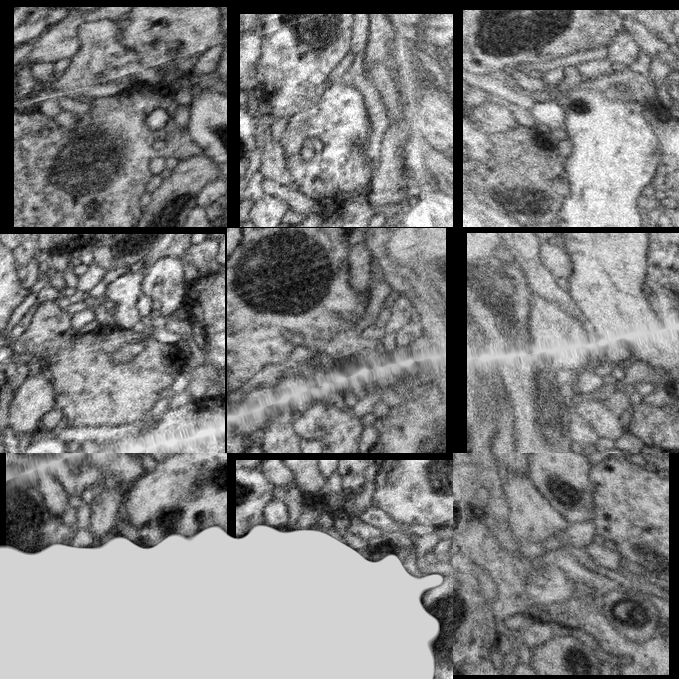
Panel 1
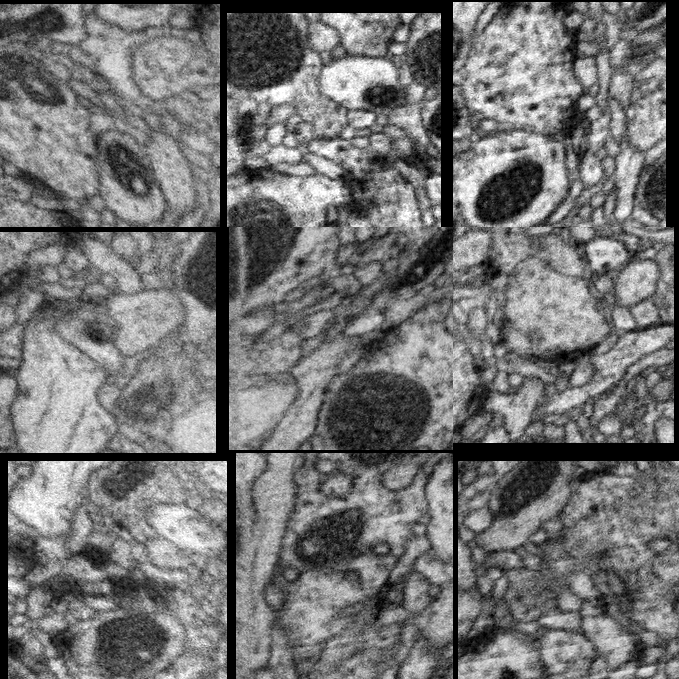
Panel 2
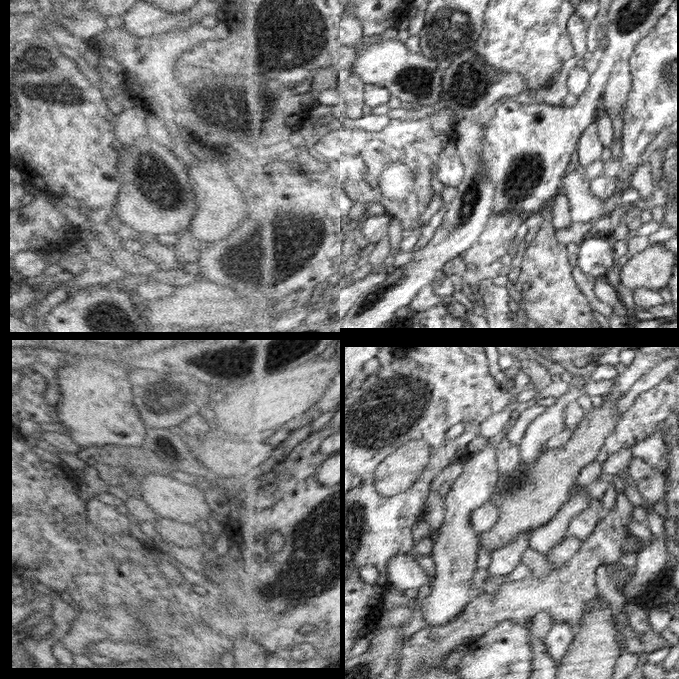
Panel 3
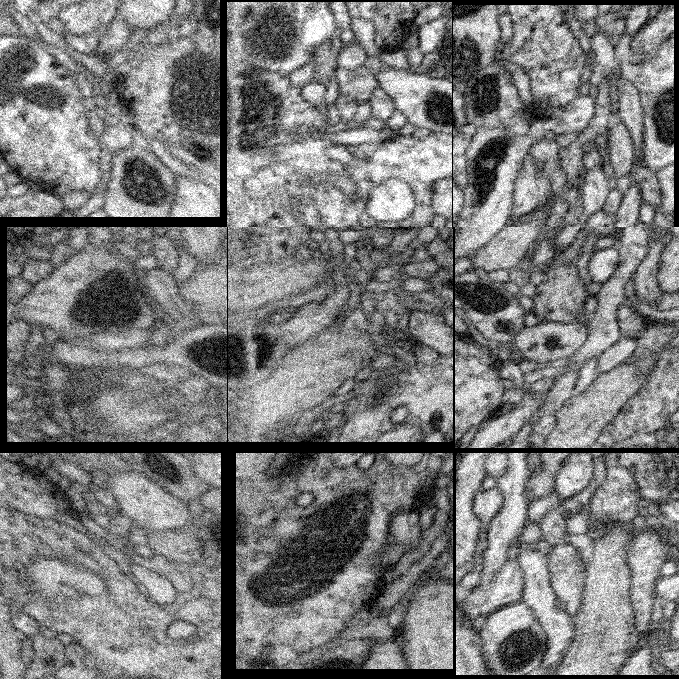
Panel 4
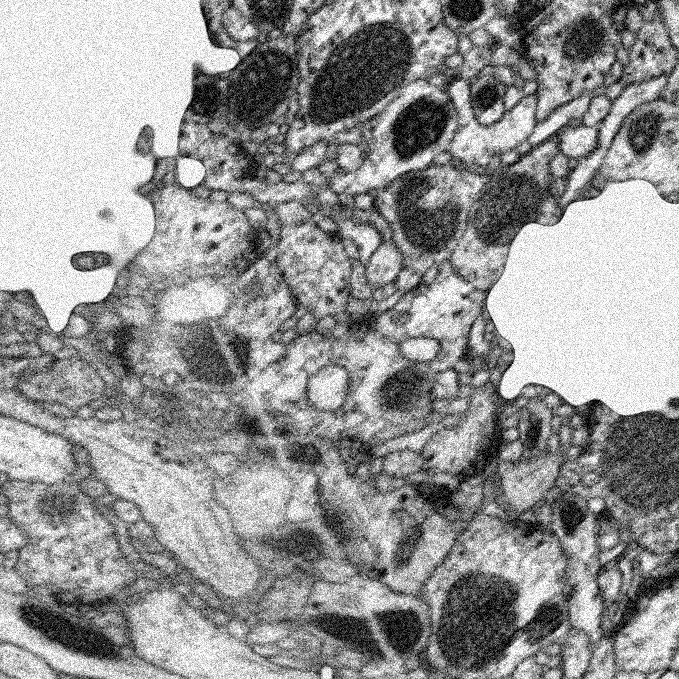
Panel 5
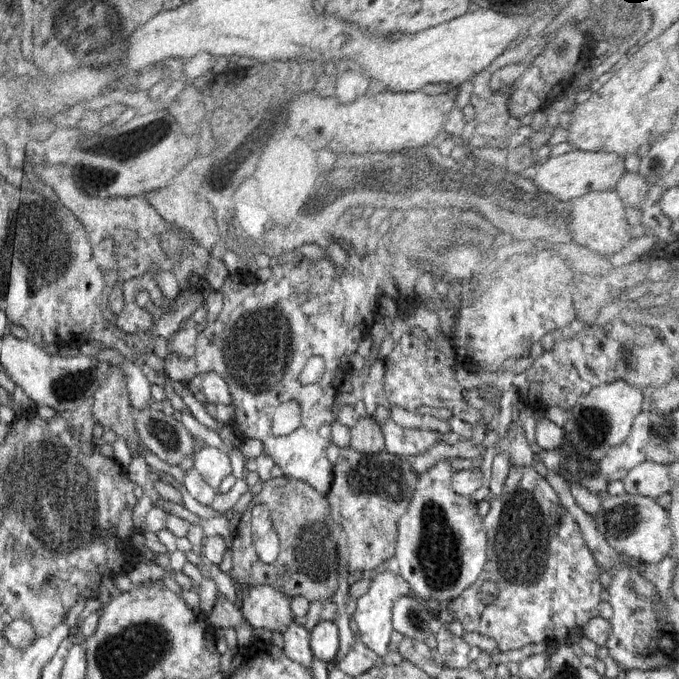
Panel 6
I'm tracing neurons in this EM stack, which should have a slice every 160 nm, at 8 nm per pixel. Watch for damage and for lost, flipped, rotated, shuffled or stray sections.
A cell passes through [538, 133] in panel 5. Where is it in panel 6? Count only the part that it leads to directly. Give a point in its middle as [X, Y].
[358, 660]

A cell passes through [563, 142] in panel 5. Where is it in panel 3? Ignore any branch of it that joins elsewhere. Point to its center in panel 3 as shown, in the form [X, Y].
[595, 254]

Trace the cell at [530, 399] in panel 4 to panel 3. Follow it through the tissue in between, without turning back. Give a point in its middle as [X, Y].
[456, 552]

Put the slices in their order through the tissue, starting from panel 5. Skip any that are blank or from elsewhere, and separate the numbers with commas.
5, 6, 1, 2, 3, 4

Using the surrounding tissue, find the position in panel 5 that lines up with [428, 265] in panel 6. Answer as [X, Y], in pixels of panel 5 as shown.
[224, 327]

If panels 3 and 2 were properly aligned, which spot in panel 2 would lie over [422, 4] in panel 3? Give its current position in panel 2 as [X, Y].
[411, 31]

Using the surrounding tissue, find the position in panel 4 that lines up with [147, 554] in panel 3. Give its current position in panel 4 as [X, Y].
[134, 570]

